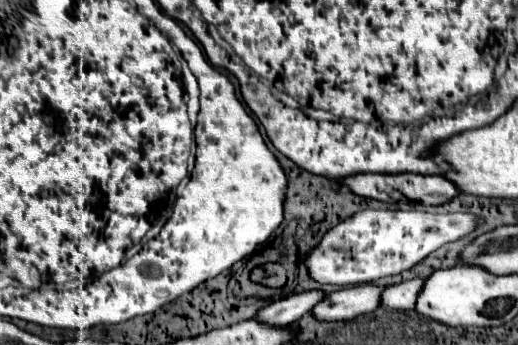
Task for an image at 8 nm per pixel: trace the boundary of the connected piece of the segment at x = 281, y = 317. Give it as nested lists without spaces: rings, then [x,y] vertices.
[[[304,291],[298,295],[284,297],[280,301],[266,303],[252,319],[270,327],[288,327],[290,323],[298,321],[304,313],[308,313],[318,301],[322,301],[324,293],[320,291]]]

